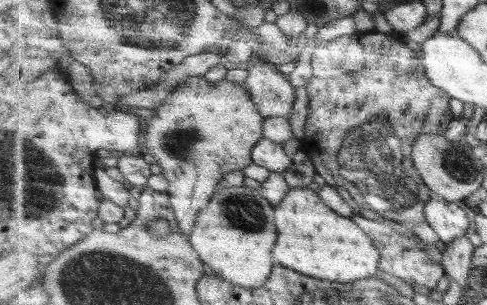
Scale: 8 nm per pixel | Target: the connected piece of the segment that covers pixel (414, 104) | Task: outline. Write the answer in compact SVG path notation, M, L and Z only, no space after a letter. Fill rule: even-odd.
M376 31L361 33L356 32L350 35L343 35L338 39L332 40L328 45L320 45L316 55L314 55L314 79L309 81L306 86L311 101L309 107L310 112L306 122L306 133L302 139L302 149L312 156L315 166L317 167L318 174L326 179L326 183L343 187L354 197L355 201L364 208L371 208L372 211L379 212L381 216L387 219L392 219L404 227L410 229L414 234L418 235L424 243L435 244L443 247L440 235L432 227L428 221L425 209L428 201L438 196L424 181L423 176L418 171L413 158L413 147L420 134L427 134L428 132L446 132L450 124L456 120L454 113L452 113L452 97L444 89L436 87L432 84L432 80L425 74L425 67L422 58L418 55L418 48L406 41L400 39L397 34L379 33Z

